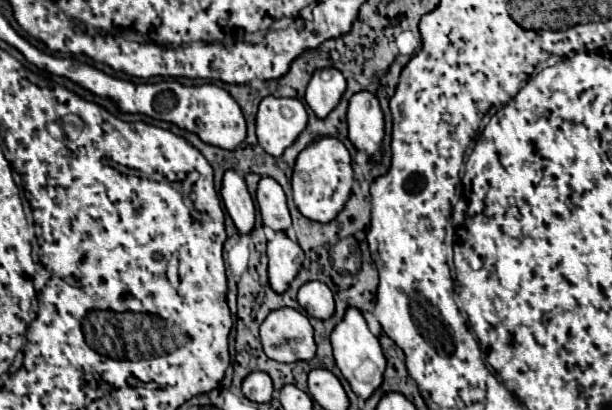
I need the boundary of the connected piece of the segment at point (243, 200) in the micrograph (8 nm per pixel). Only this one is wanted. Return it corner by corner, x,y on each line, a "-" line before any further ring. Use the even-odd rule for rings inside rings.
226,171
220,195
238,231
248,233
254,227
254,203
248,193
244,177
238,175
238,171

